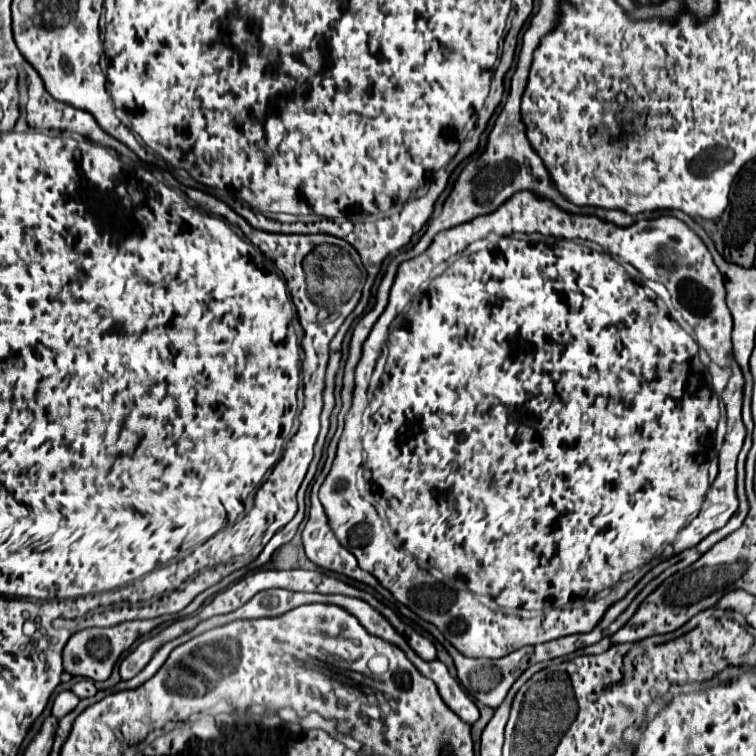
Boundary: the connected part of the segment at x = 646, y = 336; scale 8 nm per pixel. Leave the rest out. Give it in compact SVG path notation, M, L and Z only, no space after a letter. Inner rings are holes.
M517 193L509 201L505 201L505 205L501 205L501 209L497 209L497 213L489 213L485 217L475 217L473 221L469 221L469 225L457 225L457 229L447 229L445 233L437 233L437 237L433 239L433 245L421 257L403 261L399 265L395 283L391 287L389 305L387 305L385 313L379 317L379 321L373 325L373 329L367 337L367 343L363 347L365 349L363 357L355 369L353 407L349 409L349 413L345 417L345 431L341 435L333 467L319 489L319 499L325 507L329 525L333 529L337 541L345 549L349 549L357 557L361 569L373 573L381 581L381 585L393 593L393 597L399 603L407 605L411 611L415 611L425 621L437 625L439 631L445 635L445 639L467 657L499 659L499 657L513 653L515 649L519 649L523 645L537 645L537 643L559 639L563 635L591 631L599 623L599 619L603 617L607 607L611 603L619 601L639 581L637 573L633 573L631 579L621 579L621 575L631 573L633 569L649 563L657 553L661 553L669 543L673 543L679 529L685 527L685 523L691 515L695 515L701 509L701 513L689 521L689 525L681 531L681 537L677 537L677 541L673 543L675 553L681 553L683 549L697 545L711 531L721 529L739 507L737 493L735 493L735 463L737 463L737 455L743 447L743 439L745 439L745 425L741 421L743 375L741 375L741 369L731 353L731 327L733 327L733 319L731 319L731 313L725 305L723 277L721 277L717 265L713 263L711 253L707 251L705 243L683 221L679 221L675 217L643 219L643 221L637 221L629 227L617 227L617 225L605 223L597 217L569 215L569 213L557 209L553 203L535 197L533 193ZM511 233L523 233L529 237L527 239L513 239ZM577 237L601 245L603 253L593 251L581 243L575 243L573 239L577 239ZM613 257L619 257L621 261L633 265L639 271L639 275L643 275L645 279L653 277L653 281L659 281L667 287L667 291L671 293L671 299L673 299L673 307L693 327L693 335L699 345L693 341L693 337L689 333L685 333L675 323L675 319L669 315L665 303L641 281L643 277L637 279L637 277L629 275L623 269L623 265L619 261L615 261ZM395 319L400 319L399 325L390 327ZM699 347L703 347L707 351L707 355L711 357L713 363L717 363L719 367L731 369L727 387L721 393L721 399L723 399L725 411L727 411L727 435L725 435L723 449L719 453L719 473L717 473L717 479L713 481L711 487L709 487L709 479L707 479L707 469L709 469L707 461L709 461L709 451L713 447L711 435L715 433L715 427L719 421L719 405L717 405L717 393L711 389L709 375L707 375L707 371L703 371L705 367L699 361L699 355L697 355ZM383 348L386 348L389 357L387 357L381 387L375 391L375 397L371 401L371 421L369 421L367 435L363 437L363 451L365 451L365 465L363 467L371 471L371 485L373 485L376 495L379 496L378 498L381 495L381 505L387 511L389 527L395 531L397 541L405 551L401 551L401 547L395 547L389 541L387 529L381 527L381 517L377 513L377 509L371 503L363 503L365 499L361 497L361 493L357 489L357 469L363 459L363 453L361 453L362 415L369 405L369 379L371 379ZM453 369L461 369L461 383L459 381L453 383ZM439 401L449 401L449 413L441 413L441 417L435 415L441 411ZM423 421L425 421L425 425L429 425L429 433L425 433L425 441L429 441L429 437L433 437L433 445L425 445L425 449L433 449L433 453L421 453L425 449L417 449L411 443L413 431L409 431L407 427L409 425L419 427L419 423L423 423ZM421 565L437 567L443 573L443 579L433 577L429 573L429 569L423 569ZM603 589L609 589L609 593L601 595Z

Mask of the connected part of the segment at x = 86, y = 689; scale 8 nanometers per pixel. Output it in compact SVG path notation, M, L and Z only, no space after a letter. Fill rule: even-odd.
M81 679L81 681L77 681L73 687L71 687L71 691L79 697L79 699L85 699L85 697L91 697L91 695L95 695L95 683L93 681L89 681L89 679Z

